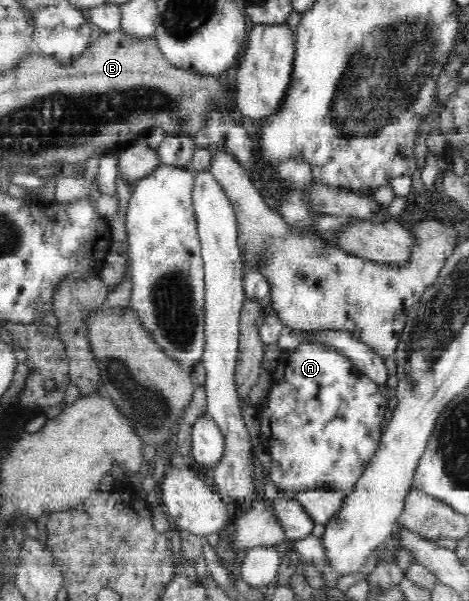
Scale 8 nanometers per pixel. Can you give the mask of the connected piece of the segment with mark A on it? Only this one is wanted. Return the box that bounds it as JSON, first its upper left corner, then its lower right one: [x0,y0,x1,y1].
[257,342,387,495]

